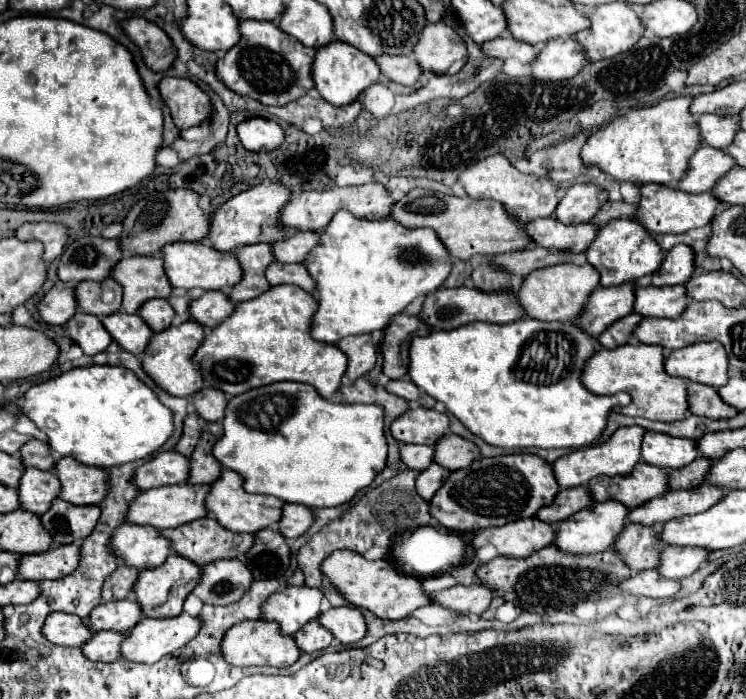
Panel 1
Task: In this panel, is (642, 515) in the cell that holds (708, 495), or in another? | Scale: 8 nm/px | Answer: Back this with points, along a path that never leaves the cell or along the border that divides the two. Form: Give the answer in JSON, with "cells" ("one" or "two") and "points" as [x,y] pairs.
{"cells":"one","points":[[706,499]]}

